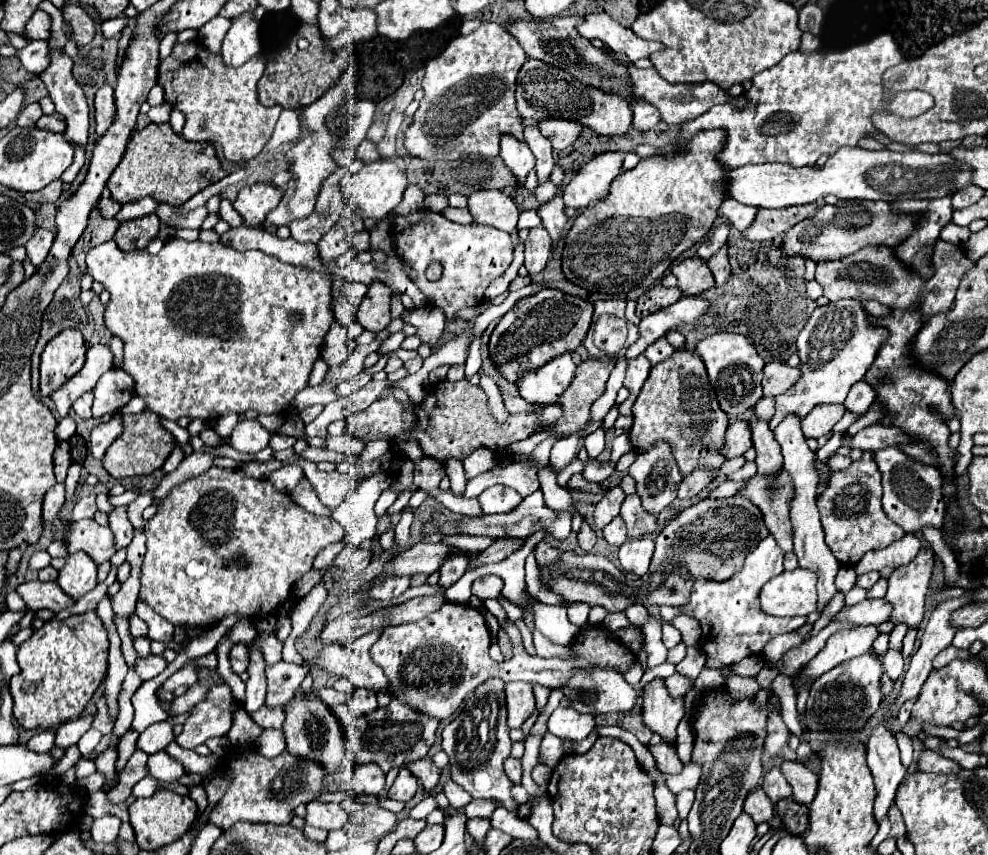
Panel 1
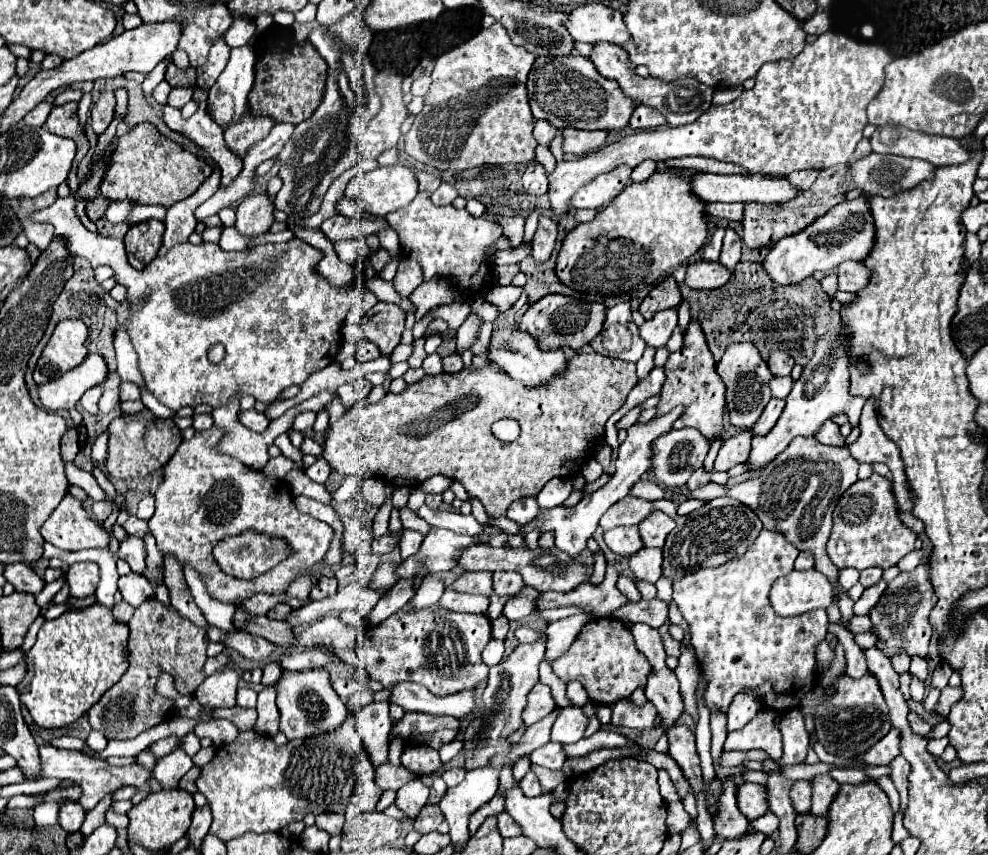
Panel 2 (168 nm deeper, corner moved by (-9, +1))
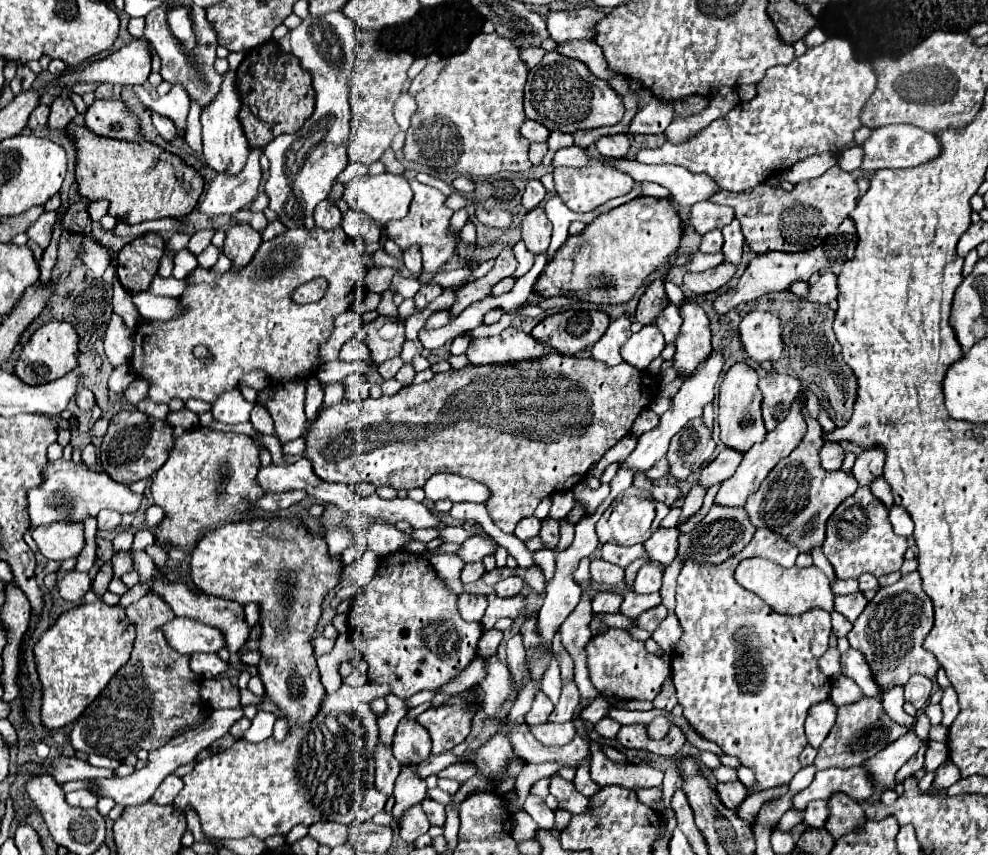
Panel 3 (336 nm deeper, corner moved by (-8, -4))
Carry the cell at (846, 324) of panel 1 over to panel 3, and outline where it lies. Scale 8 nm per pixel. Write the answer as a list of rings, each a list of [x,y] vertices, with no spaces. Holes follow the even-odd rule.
[[[804,394],[798,396],[798,400],[794,402],[788,418],[786,418],[784,422],[780,422],[780,426],[776,426],[776,430],[770,432],[764,442],[752,446],[752,448],[744,454],[744,458],[742,458],[738,470],[734,472],[734,476],[722,482],[722,486],[720,486],[718,494],[716,494],[716,500],[714,500],[716,504],[720,504],[720,506],[744,506],[746,500],[748,500],[748,496],[754,494],[754,492],[760,488],[760,484],[764,482],[764,478],[768,476],[768,472],[770,472],[784,456],[788,456],[788,454],[800,444],[800,440],[804,438],[804,430],[806,430],[804,416],[800,414],[800,404],[798,404],[800,400],[804,400]]]

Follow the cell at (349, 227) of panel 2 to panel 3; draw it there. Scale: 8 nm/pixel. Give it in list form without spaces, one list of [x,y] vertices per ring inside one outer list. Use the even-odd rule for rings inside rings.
[[[328,200],[320,202],[314,210],[314,220],[318,226],[326,226],[328,228],[340,228],[340,220],[342,220],[342,212]]]

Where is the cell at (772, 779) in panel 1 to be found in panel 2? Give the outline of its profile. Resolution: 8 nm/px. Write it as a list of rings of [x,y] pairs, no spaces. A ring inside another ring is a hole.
[[[793,781],[791,789],[789,789],[789,797],[791,797],[797,813],[809,811],[809,793],[811,793],[809,781]]]

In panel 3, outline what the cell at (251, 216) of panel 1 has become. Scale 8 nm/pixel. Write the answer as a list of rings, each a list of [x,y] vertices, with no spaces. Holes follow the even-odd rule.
[[[234,224],[226,232],[226,242],[222,248],[222,252],[232,260],[232,270],[242,270],[254,258],[260,242],[260,232],[256,232],[248,224]]]

